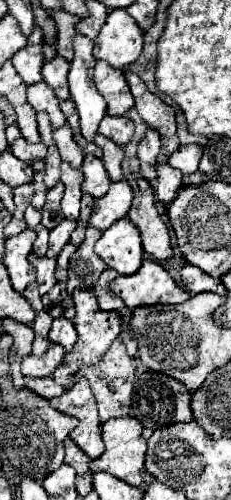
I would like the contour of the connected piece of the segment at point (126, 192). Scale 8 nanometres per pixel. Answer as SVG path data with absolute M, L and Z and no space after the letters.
M125 179L111 183L109 191L103 197L95 199L89 223L99 231L105 231L107 225L127 215L127 209L131 207L131 199L133 199L133 191Z

